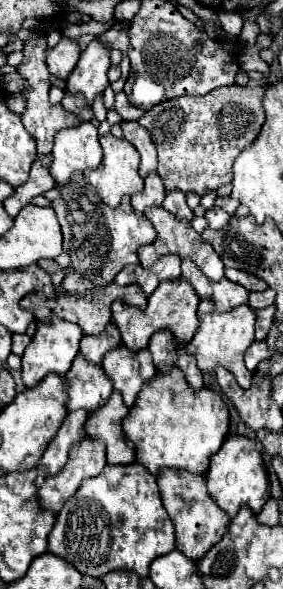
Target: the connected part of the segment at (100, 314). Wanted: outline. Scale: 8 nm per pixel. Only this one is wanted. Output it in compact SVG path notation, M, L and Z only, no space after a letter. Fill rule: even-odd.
M113 282L107 288L91 290L91 292L85 292L83 296L81 294L65 294L65 296L59 294L53 300L47 300L41 292L31 292L31 294L27 294L21 300L21 308L29 308L33 312L33 316L35 316L37 322L49 322L51 316L57 316L61 320L79 324L85 336L99 336L107 328L107 324L109 324L109 308L111 308L111 304L115 300L121 300L121 302L125 302L129 306L135 306L135 308L145 308L145 304L147 304L147 298L145 298L145 294L141 292L139 286L131 284L131 286L123 286L121 288L121 286L117 286Z

